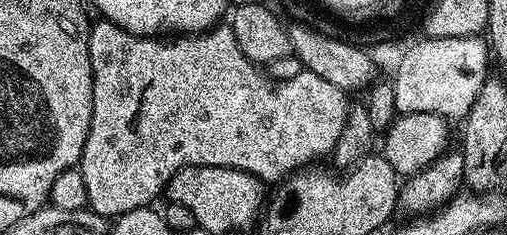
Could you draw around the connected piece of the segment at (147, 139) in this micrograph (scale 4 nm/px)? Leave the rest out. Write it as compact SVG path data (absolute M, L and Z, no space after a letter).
M104 19L98 20L89 30L89 54L91 55L91 75L93 76L93 102L91 103L91 123L87 131L87 141L83 143L79 168L83 175L83 187L87 189L88 208L104 219L116 219L136 209L143 209L154 204L157 196L166 192L169 181L180 169L188 165L210 165L211 167L227 167L250 173L263 183L277 183L286 175L310 164L312 157L332 154L336 140L343 130L350 102L346 90L335 87L335 83L327 83L327 79L319 79L319 75L302 71L295 79L286 81L274 80L268 72L262 71L243 51L239 51L239 43L235 39L232 28L228 24L218 23L210 29L188 35L154 35L137 37L120 29L115 23Z

